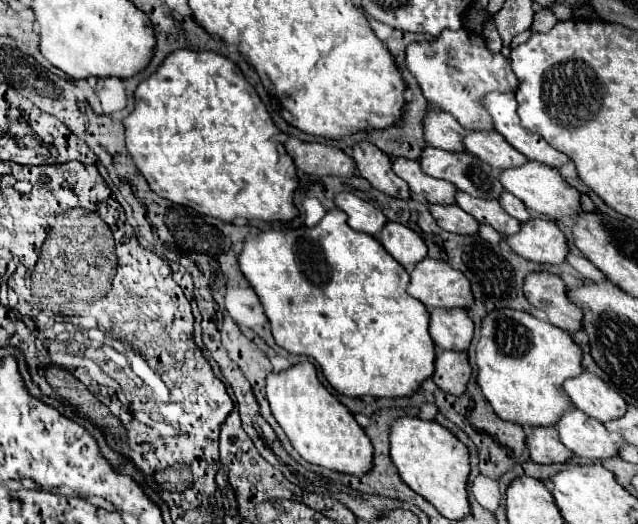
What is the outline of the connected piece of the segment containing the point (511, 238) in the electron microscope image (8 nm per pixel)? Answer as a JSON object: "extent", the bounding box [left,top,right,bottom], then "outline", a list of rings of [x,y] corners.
{"extent":[505,219,567,265],"outline":[[[529,219],[521,223],[521,231],[507,235],[505,243],[523,259],[559,265],[567,257],[567,241],[561,229],[549,219]]]}

